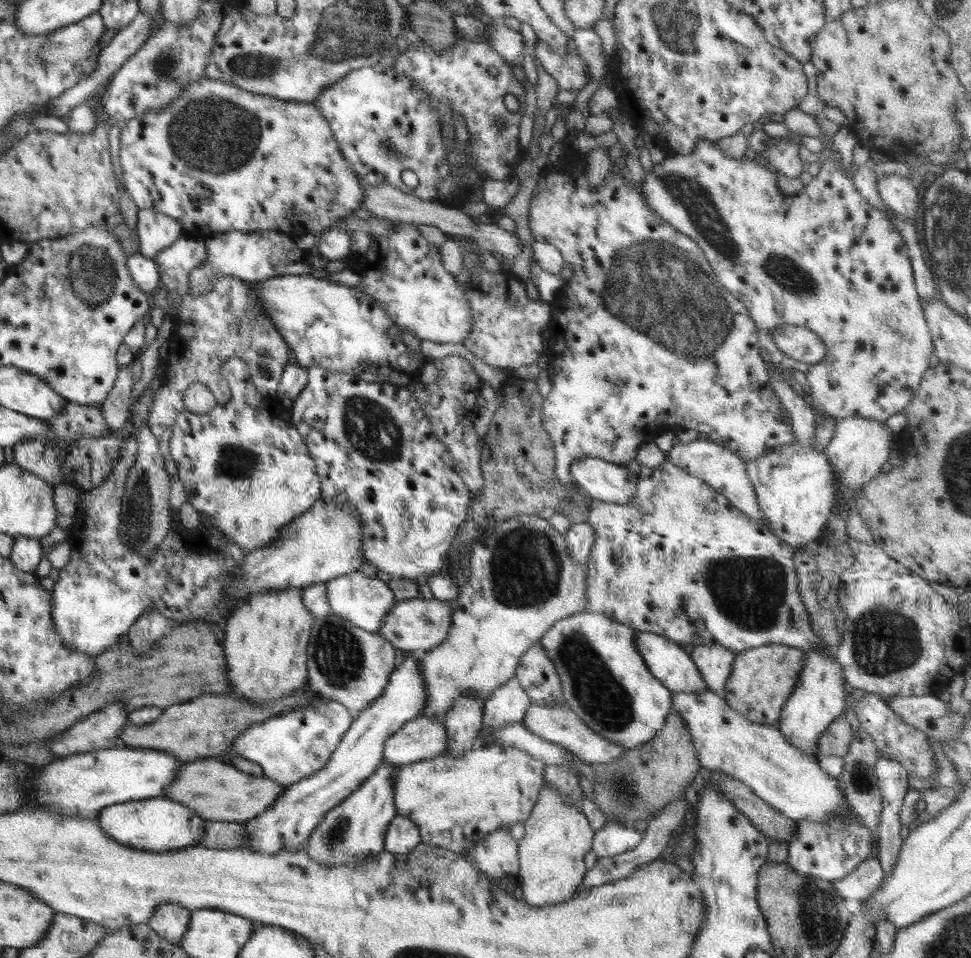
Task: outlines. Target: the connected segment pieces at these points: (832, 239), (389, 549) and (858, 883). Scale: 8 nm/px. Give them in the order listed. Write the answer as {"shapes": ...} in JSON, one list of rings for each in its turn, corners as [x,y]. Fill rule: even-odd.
{"shapes":[[[[702,140],[702,142],[698,142],[690,154],[676,154],[674,157],[666,156],[658,160],[658,164],[654,164],[652,170],[644,174],[641,191],[646,203],[650,205],[650,209],[654,213],[658,213],[666,223],[672,225],[682,234],[689,236],[702,249],[706,260],[714,271],[715,278],[737,300],[742,302],[742,305],[748,310],[749,316],[757,324],[759,347],[770,354],[770,362],[777,367],[777,370],[782,373],[788,369],[794,369],[794,371],[800,371],[807,376],[807,385],[812,390],[810,394],[812,396],[811,406],[816,410],[816,413],[824,413],[824,415],[834,417],[836,420],[862,416],[867,419],[886,422],[886,420],[893,420],[896,414],[903,412],[903,408],[908,406],[910,400],[914,398],[914,392],[918,390],[924,372],[934,362],[934,342],[921,308],[921,300],[915,287],[908,248],[902,242],[900,230],[896,228],[896,224],[890,222],[888,216],[882,214],[878,208],[870,206],[858,194],[858,190],[854,188],[854,180],[846,175],[839,159],[831,157],[820,165],[819,173],[813,176],[813,179],[804,189],[790,198],[790,195],[784,194],[778,188],[778,174],[774,174],[774,171],[750,160],[747,156],[742,159],[724,156],[724,153],[714,143]],[[783,324],[804,326],[812,332],[816,332],[826,346],[826,356],[820,362],[810,365],[809,363],[800,363],[794,358],[790,358],[788,354],[784,354],[776,347],[771,336],[771,331],[778,326],[783,326]]],[[[308,367],[307,385],[302,389],[300,395],[293,401],[292,420],[301,438],[305,441],[310,457],[316,463],[316,474],[320,477],[320,498],[322,501],[336,501],[340,504],[348,503],[350,507],[358,510],[358,515],[362,519],[360,526],[360,534],[362,534],[362,542],[360,542],[360,551],[362,557],[367,562],[373,564],[384,572],[390,573],[395,579],[408,578],[415,580],[421,574],[438,574],[444,565],[446,552],[452,540],[458,532],[458,528],[467,516],[470,501],[474,498],[474,494],[466,488],[466,484],[462,482],[462,476],[454,470],[452,466],[452,458],[448,454],[446,446],[438,441],[437,434],[424,412],[424,408],[420,408],[418,400],[414,398],[411,388],[403,388],[393,385],[392,383],[364,382],[355,372],[331,372],[326,368]]],[[[875,855],[862,862],[846,877],[834,881],[834,890],[846,900],[868,899],[882,883],[883,870]]]]}

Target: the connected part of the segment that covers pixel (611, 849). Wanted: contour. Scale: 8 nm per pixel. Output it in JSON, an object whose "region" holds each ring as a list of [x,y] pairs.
{"region":[[[609,822],[593,833],[591,851],[599,858],[612,857],[633,850],[642,840],[641,827]]]}

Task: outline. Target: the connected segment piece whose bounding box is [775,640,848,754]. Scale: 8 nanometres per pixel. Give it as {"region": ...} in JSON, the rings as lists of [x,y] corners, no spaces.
{"region":[[[822,640],[822,648],[812,648],[804,651],[804,666],[800,670],[800,677],[796,682],[796,688],[786,704],[782,707],[782,712],[775,726],[786,742],[798,748],[803,753],[811,754],[818,749],[818,738],[830,724],[844,714],[846,697],[848,696],[844,686],[844,672],[842,666],[836,661],[833,655],[834,646],[826,644]]]}

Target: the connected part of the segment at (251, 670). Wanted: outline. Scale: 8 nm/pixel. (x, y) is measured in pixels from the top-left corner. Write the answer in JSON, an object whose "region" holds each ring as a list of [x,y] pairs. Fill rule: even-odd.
{"region":[[[270,589],[248,595],[223,623],[230,693],[238,693],[254,705],[268,705],[306,684],[308,640],[314,620],[302,602],[302,589]]]}

